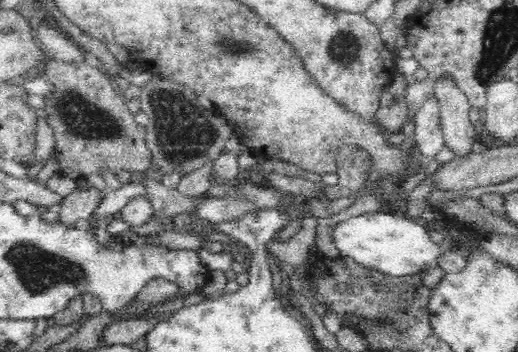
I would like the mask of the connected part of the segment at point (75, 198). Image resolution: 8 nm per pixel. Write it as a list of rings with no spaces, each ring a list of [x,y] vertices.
[[[94,187],[88,190],[76,190],[62,198],[57,218],[64,226],[76,226],[80,220],[88,220],[99,205],[103,194]]]

